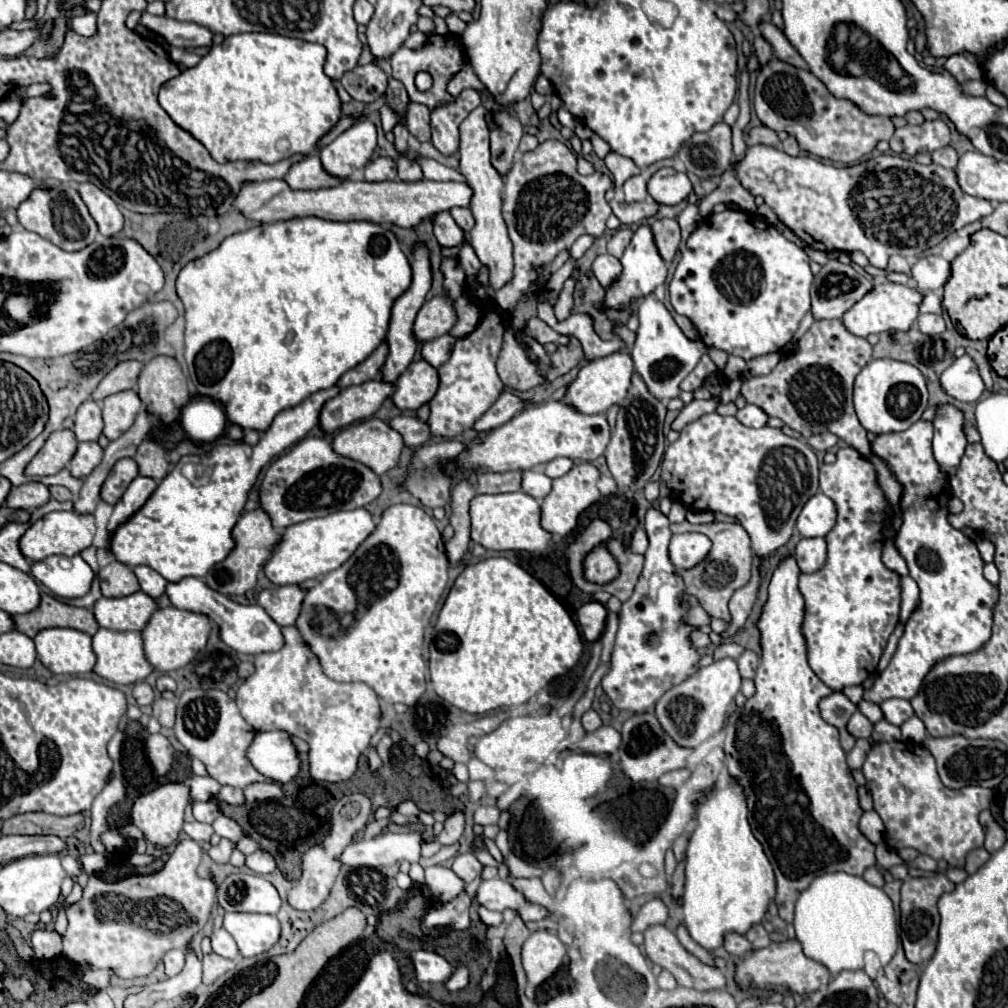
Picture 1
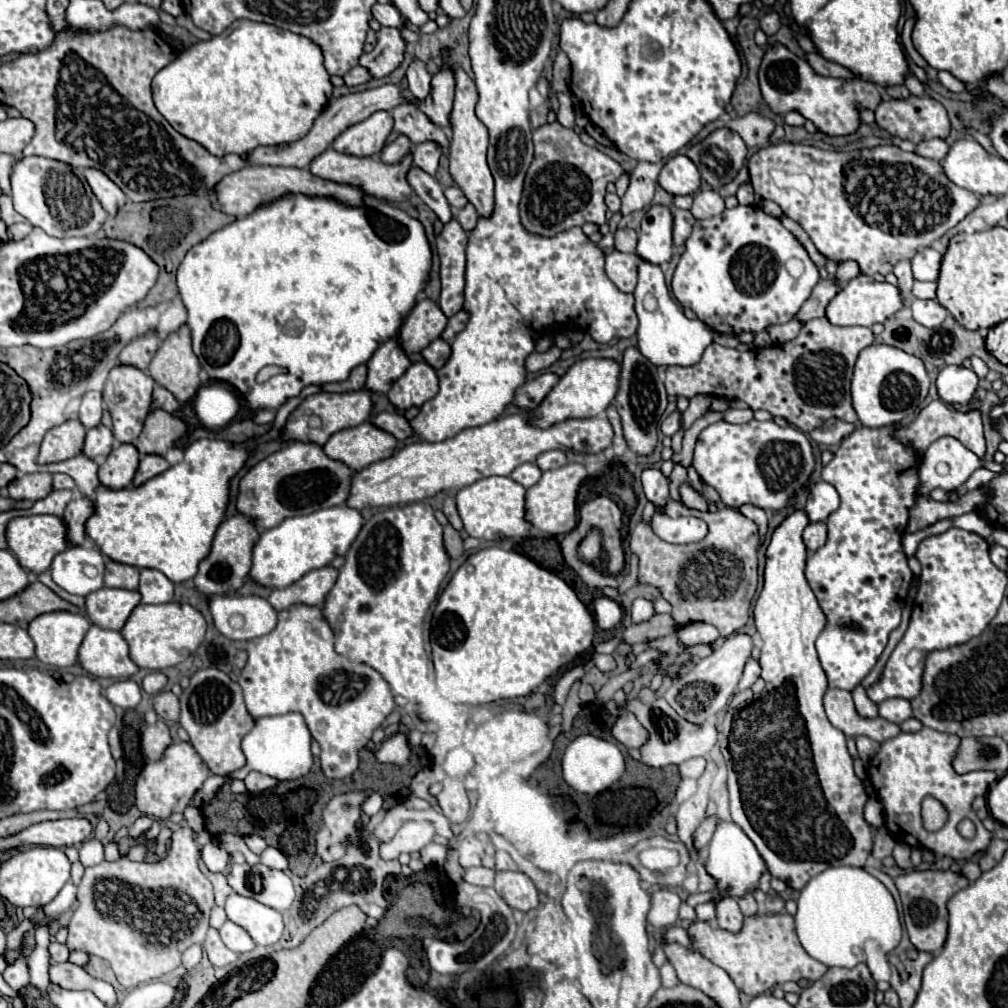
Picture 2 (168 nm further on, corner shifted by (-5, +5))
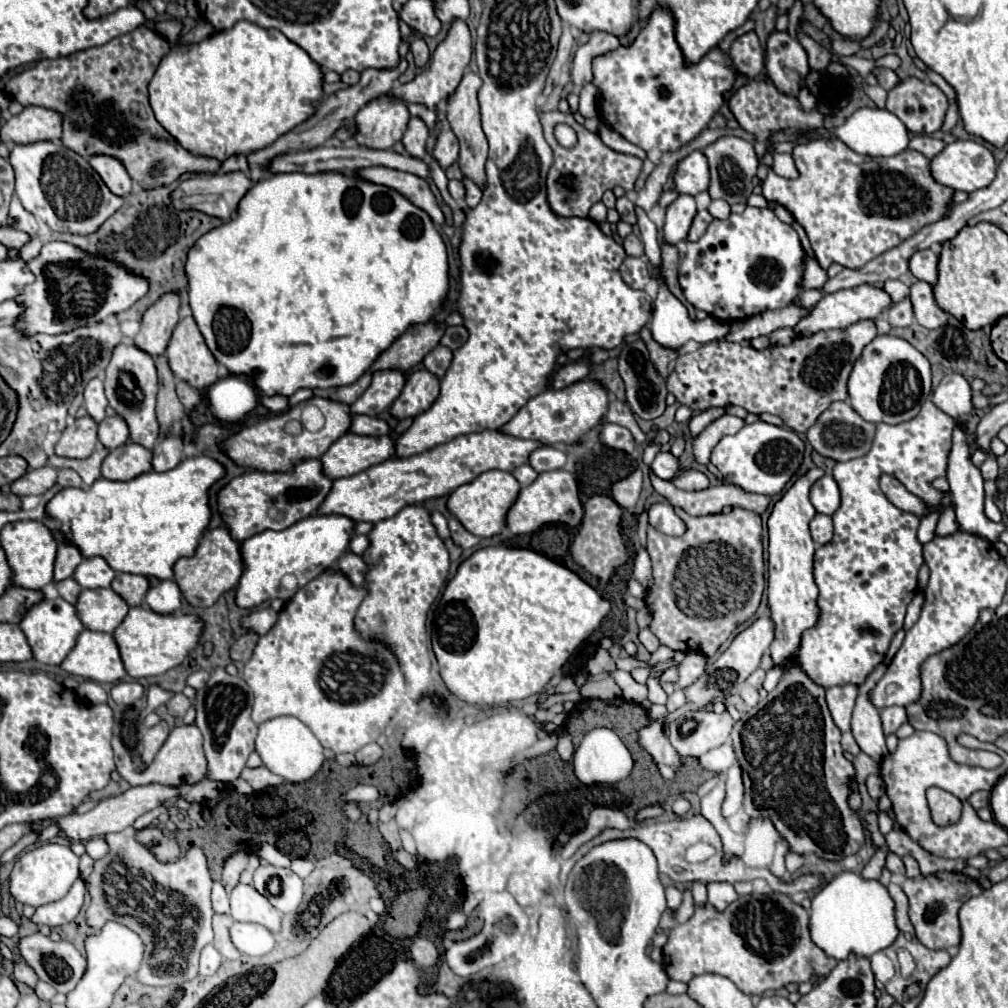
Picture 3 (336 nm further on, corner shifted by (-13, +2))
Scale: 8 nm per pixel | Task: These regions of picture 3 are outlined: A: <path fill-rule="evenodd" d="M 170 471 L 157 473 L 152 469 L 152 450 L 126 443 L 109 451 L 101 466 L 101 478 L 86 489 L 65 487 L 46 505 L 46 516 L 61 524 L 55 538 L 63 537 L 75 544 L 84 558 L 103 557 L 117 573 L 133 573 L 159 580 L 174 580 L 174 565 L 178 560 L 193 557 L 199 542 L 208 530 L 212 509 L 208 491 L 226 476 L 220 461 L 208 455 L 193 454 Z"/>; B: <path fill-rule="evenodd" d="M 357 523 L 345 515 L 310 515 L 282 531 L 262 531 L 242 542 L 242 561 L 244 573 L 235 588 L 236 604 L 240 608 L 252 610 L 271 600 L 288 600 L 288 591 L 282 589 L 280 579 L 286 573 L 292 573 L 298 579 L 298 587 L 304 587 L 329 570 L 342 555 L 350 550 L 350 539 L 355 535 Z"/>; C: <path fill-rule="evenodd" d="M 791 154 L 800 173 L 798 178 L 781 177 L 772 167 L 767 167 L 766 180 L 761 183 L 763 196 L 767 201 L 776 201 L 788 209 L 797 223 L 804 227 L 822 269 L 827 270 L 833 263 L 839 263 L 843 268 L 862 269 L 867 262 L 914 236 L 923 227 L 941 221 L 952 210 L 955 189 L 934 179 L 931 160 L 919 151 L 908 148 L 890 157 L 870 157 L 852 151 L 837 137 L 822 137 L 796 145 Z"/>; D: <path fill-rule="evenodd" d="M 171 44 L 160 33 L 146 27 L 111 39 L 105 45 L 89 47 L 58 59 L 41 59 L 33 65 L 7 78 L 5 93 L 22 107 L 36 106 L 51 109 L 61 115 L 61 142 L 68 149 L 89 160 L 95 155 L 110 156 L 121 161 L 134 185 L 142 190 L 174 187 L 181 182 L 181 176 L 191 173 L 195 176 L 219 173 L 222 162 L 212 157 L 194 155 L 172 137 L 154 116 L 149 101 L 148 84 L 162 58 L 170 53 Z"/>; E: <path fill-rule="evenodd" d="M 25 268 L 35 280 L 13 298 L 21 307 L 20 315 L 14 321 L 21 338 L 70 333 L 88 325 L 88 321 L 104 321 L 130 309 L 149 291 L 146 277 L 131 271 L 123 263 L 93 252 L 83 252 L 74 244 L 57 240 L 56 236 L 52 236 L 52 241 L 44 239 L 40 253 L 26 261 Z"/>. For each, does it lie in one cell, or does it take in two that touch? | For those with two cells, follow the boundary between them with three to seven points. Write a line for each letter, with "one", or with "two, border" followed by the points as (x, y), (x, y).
A: two, border (153, 470), (124, 481), (101, 477)
B: one
C: one
D: one
E: one

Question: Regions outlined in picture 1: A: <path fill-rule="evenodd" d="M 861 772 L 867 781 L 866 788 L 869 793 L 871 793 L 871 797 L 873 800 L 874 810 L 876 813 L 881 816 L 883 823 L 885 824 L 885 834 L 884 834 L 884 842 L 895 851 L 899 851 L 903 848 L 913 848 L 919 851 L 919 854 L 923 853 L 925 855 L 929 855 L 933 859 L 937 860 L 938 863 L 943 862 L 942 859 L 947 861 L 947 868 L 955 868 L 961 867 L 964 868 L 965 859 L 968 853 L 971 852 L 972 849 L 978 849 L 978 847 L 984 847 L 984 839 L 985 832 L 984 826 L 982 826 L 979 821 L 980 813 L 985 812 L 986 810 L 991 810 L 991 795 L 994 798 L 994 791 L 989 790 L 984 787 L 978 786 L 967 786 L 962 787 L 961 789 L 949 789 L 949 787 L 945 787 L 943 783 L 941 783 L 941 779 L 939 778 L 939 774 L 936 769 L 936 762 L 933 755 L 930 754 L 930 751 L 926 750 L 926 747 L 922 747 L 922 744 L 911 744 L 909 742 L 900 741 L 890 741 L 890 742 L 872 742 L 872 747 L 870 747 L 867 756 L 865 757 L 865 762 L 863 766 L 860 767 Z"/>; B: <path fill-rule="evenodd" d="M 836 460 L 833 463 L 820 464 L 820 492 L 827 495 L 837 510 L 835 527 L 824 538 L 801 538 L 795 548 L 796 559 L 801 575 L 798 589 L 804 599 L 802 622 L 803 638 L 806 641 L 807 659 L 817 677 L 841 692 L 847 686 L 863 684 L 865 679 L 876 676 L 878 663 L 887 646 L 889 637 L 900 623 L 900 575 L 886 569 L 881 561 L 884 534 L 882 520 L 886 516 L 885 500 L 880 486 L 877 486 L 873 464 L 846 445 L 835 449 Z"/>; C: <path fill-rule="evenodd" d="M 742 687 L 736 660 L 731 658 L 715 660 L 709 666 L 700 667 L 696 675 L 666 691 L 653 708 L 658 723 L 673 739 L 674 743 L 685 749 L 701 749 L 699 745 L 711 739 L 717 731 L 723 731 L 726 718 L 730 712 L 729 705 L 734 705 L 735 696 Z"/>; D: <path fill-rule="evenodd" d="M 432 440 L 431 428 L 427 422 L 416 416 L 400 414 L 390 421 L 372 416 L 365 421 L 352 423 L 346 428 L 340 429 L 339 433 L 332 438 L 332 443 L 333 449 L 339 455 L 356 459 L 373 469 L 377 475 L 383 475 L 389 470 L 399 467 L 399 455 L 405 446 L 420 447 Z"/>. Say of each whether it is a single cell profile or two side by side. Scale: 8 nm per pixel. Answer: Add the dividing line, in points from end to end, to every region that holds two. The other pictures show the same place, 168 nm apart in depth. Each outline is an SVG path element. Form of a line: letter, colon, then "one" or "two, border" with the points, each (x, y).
A: one
B: two, border (824, 537), (826, 560), (823, 566), (812, 573), (801, 574)
C: one
D: two, border (388, 421), (400, 434), (406, 445)

